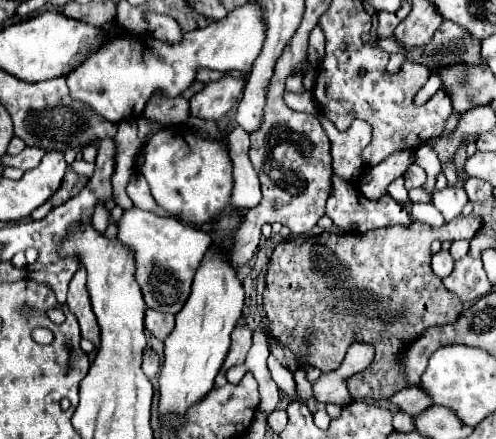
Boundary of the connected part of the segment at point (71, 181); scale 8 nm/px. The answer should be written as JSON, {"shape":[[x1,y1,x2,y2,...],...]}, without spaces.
{"shape":[[68,169,66,175,64,175,64,179,62,179,60,189,58,189,44,205,40,205,38,209,34,209,34,211,30,213,30,219,42,219,42,217,46,217,54,207,62,205,62,201,66,201,66,199,70,199,74,193,78,193,78,189,82,189,82,187,86,185,86,181,88,181,88,177,78,175,76,171]]}

